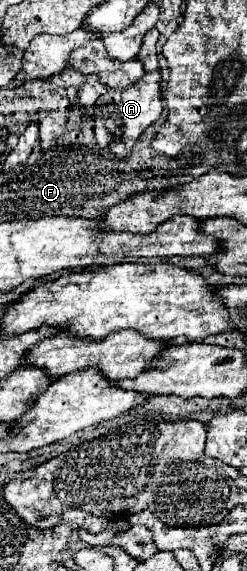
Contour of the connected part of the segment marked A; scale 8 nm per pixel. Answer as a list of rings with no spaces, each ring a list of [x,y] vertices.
[[[160,70],[146,72],[138,84],[130,88],[108,88],[106,96],[98,98],[96,110],[94,110],[94,132],[96,140],[104,150],[110,150],[118,158],[126,158],[134,146],[134,142],[140,138],[140,134],[154,124],[162,114],[162,90],[160,90]]]

